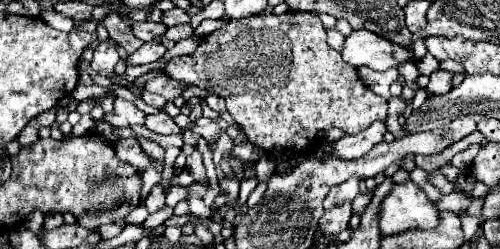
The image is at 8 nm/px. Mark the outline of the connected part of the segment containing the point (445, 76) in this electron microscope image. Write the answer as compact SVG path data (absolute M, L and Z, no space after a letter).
M442 69L434 71L434 73L430 75L430 83L428 83L428 87L426 87L428 97L436 97L436 95L444 95L444 93L448 93L448 91L452 89L450 79L452 79L452 73L442 71Z

